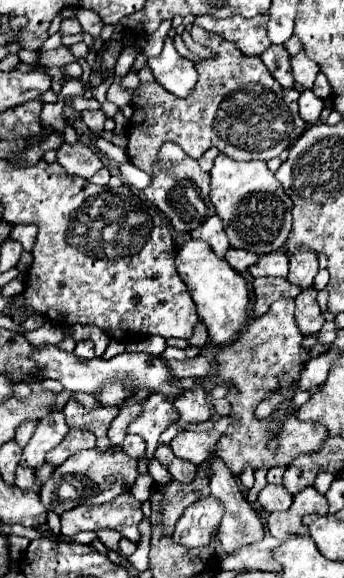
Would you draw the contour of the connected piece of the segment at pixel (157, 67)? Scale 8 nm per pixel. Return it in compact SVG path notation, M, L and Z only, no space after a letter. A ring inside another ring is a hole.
M169 36L165 38L163 52L159 56L149 58L147 64L149 64L155 80L165 90L169 90L171 94L175 94L179 98L185 98L191 92L191 88L195 86L195 82L197 82L195 66L191 64L191 60L183 58L175 50L173 38L169 38Z

